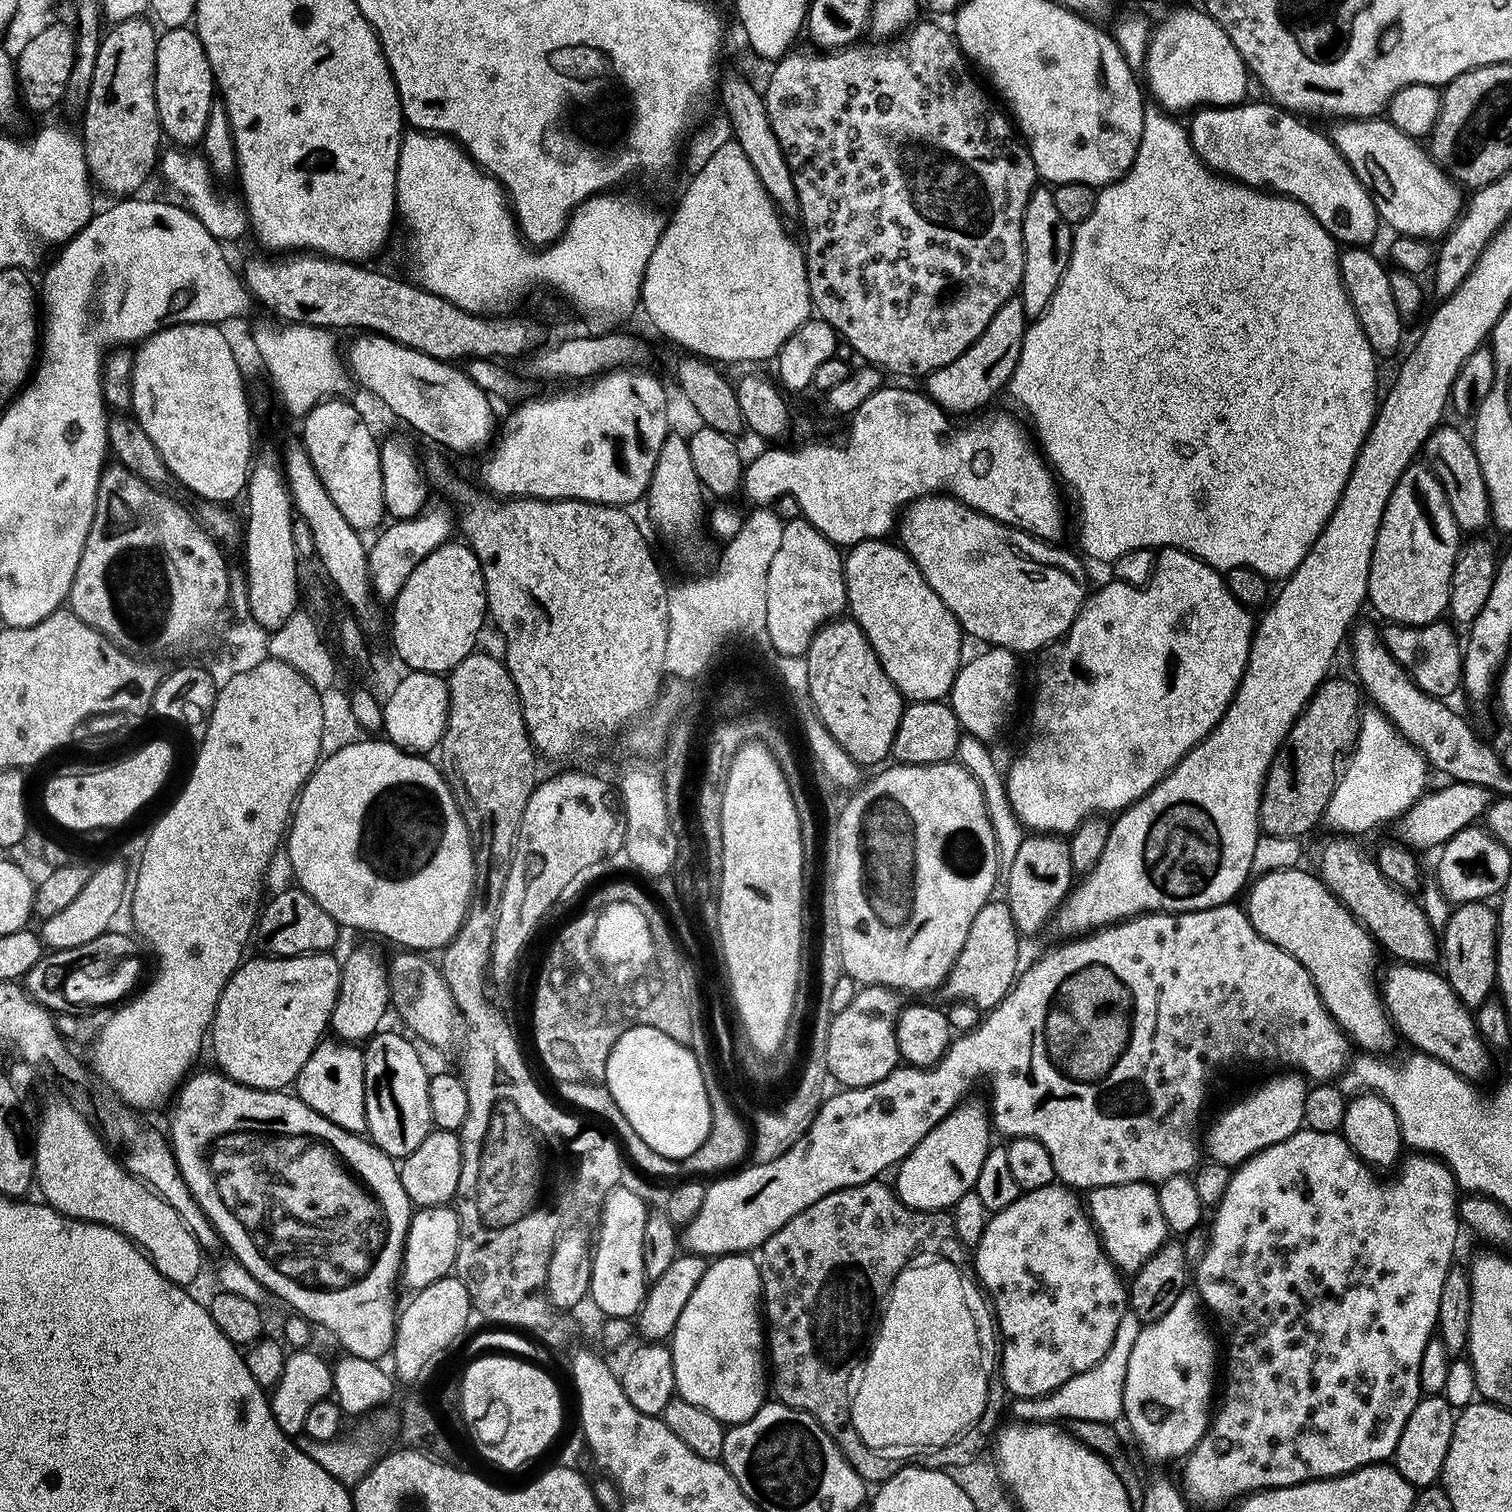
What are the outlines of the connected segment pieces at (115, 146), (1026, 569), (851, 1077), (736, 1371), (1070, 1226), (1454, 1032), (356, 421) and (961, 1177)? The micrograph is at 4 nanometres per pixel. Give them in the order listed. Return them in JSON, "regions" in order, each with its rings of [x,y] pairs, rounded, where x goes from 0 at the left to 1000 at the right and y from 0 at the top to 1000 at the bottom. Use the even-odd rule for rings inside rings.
{"regions":[[[[92,10],[87,11],[85,13],[81,13],[73,17],[74,19],[68,22],[66,32],[63,36],[62,41],[62,52],[60,54],[60,62],[58,67],[56,68],[54,76],[56,76],[56,87],[54,87],[54,95],[56,96],[56,106],[58,108],[58,116],[64,122],[67,122],[73,129],[77,130],[74,131],[85,131],[90,127],[98,119],[98,116],[102,114],[104,108],[104,104],[106,103],[106,93],[107,93],[107,85],[106,84],[106,79],[104,78],[104,70],[103,69],[103,27],[104,26],[104,19],[102,18],[101,14],[93,13]]],[[[614,327],[613,328],[606,328],[606,331],[601,333],[597,337],[597,341],[594,344],[594,353],[595,352],[595,359],[599,365],[603,368],[603,370],[607,374],[607,377],[612,382],[612,385],[618,390],[618,393],[620,393],[620,396],[623,396],[623,398],[626,398],[626,401],[632,407],[636,416],[638,419],[640,418],[643,421],[646,421],[650,425],[653,427],[661,427],[666,429],[670,433],[675,433],[675,431],[685,431],[693,428],[694,426],[702,423],[704,419],[709,415],[709,412],[712,411],[714,406],[715,402],[718,399],[718,389],[706,389],[706,385],[704,385],[704,378],[701,378],[697,373],[693,373],[692,370],[673,370],[671,369],[669,364],[665,360],[665,356],[669,356],[669,348],[663,347],[661,344],[656,344],[650,339],[646,339],[645,336],[641,336],[640,333],[635,333],[634,331],[626,327]]],[[[583,651],[569,653],[560,668],[552,670],[548,682],[548,704],[550,714],[558,720],[572,720],[579,717],[594,706],[593,673],[596,659]]],[[[485,829],[483,831],[478,831],[472,833],[469,835],[467,843],[459,851],[459,856],[456,856],[456,861],[448,869],[448,877],[445,880],[443,884],[443,891],[445,897],[446,911],[447,912],[447,921],[449,925],[456,927],[475,938],[480,943],[490,942],[493,940],[500,933],[503,932],[503,929],[506,928],[505,915],[507,918],[507,881],[504,878],[504,853],[503,851],[503,837],[497,830]]],[[[696,782],[689,784],[687,787],[677,788],[668,798],[665,798],[662,802],[655,802],[653,805],[653,810],[649,817],[649,820],[645,823],[644,829],[646,829],[646,841],[647,849],[657,866],[657,873],[660,876],[660,884],[663,887],[663,896],[660,899],[661,909],[664,909],[664,915],[670,921],[672,925],[678,923],[692,923],[698,918],[702,918],[708,911],[721,906],[728,899],[734,893],[737,885],[739,882],[739,874],[742,874],[744,868],[747,867],[747,853],[742,846],[735,833],[730,827],[730,823],[728,821],[728,817],[725,815],[725,811],[720,804],[718,797],[716,796],[710,786],[700,782]]],[[[921,637],[921,640],[914,646],[914,661],[918,674],[927,686],[935,690],[935,694],[948,701],[953,701],[965,712],[977,716],[987,706],[987,698],[983,690],[976,681],[974,670],[962,657],[952,642],[938,638]]],[[[220,263],[206,270],[200,278],[200,293],[218,329],[221,329],[221,335],[226,337],[226,343],[229,343],[229,345],[231,345],[236,352],[241,353],[243,349],[251,350],[251,343],[255,341],[253,329],[251,294],[243,284],[243,279],[238,276],[237,271],[229,265],[228,263]]],[[[636,729],[626,740],[620,742],[620,745],[618,745],[615,747],[615,750],[612,750],[612,753],[610,753],[610,755],[605,757],[603,763],[599,765],[592,773],[593,775],[591,788],[600,799],[606,799],[608,802],[630,800],[637,790],[645,786],[647,776],[649,774],[649,769],[652,769],[653,760],[657,757],[657,754],[656,754],[657,746],[655,743],[655,738],[651,731],[650,733],[648,730],[640,729]]]]}

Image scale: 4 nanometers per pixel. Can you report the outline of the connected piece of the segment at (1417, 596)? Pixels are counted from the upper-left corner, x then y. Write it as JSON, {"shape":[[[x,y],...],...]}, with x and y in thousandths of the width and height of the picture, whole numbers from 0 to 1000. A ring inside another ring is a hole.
{"shape":[[[944,309],[932,310],[920,325],[917,337],[915,339],[907,367],[907,376],[905,380],[906,399],[916,407],[916,411],[923,411],[927,414],[941,414],[952,411],[954,408],[952,407],[956,407],[958,401],[960,378],[966,359],[967,351],[963,347],[952,319]]]}

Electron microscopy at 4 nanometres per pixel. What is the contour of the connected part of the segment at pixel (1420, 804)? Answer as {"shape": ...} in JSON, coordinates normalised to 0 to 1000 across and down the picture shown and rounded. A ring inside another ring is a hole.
{"shape":[[[962,517],[956,519],[958,520],[952,522],[945,523],[940,526],[937,531],[925,542],[925,554],[929,560],[938,563],[954,560],[962,552],[979,542],[988,528],[987,523],[980,520]]]}

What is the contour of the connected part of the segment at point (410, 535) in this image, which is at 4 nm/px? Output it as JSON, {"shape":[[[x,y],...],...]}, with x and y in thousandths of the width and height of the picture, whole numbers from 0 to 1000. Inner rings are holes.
{"shape":[[[281,337],[274,341],[273,344],[263,344],[257,346],[257,349],[255,349],[251,353],[252,354],[243,362],[243,386],[245,394],[248,396],[249,394],[255,398],[262,396],[266,388],[269,388],[269,382],[271,382],[274,374],[276,374],[276,372],[279,372],[279,369],[282,369],[282,366],[284,366],[290,360],[294,359],[297,356],[296,351],[298,349],[300,351],[300,349],[298,341],[297,344],[294,339]]]}

